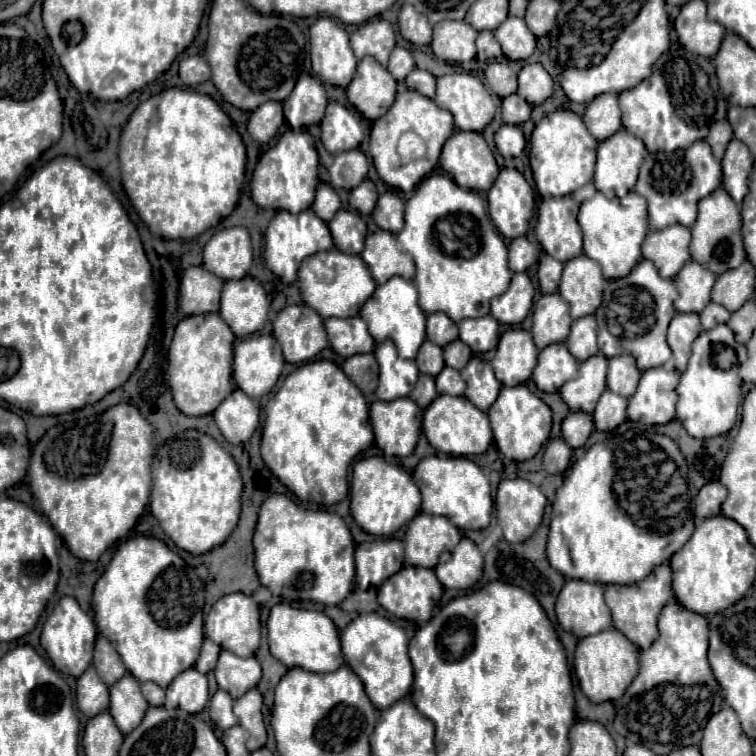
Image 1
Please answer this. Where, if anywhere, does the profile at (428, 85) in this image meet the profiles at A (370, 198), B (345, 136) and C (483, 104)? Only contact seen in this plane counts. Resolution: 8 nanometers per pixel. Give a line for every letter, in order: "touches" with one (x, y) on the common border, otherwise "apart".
A: apart
B: apart
C: touches (435, 88)

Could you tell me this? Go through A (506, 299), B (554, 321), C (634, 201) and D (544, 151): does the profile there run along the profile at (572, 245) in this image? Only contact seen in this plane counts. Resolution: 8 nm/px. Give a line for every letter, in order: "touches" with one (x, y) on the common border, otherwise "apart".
A: apart
B: apart
C: touches (580, 227)
D: touches (558, 197)

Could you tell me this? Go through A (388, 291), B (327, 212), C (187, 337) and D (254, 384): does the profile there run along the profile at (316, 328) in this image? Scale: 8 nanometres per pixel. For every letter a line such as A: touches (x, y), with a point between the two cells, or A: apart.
A: apart
B: apart
C: apart
D: touches (279, 345)

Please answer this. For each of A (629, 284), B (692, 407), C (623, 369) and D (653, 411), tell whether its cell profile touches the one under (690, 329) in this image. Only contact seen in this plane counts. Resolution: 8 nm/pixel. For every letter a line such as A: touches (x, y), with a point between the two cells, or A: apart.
A: touches (666, 337)
B: touches (691, 352)
C: apart
D: touches (675, 369)

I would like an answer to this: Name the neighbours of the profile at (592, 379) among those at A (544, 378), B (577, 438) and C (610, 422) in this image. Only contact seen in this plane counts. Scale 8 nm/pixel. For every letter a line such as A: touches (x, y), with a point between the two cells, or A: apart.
A: touches (570, 377)
B: touches (581, 410)
C: touches (598, 400)

